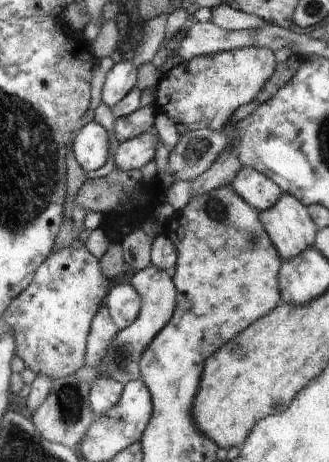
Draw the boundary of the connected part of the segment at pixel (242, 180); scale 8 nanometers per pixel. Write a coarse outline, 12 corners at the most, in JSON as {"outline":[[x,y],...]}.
{"outline":[[242,166],[229,186],[257,211],[283,191],[259,170]]}

